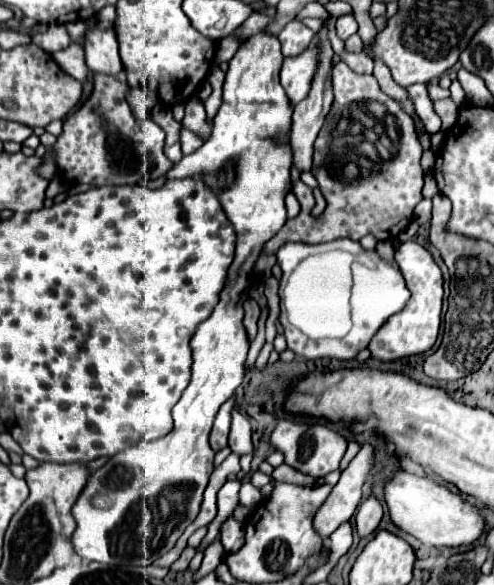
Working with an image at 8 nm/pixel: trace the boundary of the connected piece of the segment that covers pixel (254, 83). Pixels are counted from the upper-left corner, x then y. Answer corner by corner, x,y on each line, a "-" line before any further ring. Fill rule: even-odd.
261,31
241,43
235,57
229,61
225,85
223,85
223,105
219,107
217,115
213,117
213,131
207,143
203,143
201,149
197,149
193,155
183,157
169,173
167,179
185,179
201,173
217,173
225,161
237,159
235,167
235,181
225,193
219,193
219,201
233,223
237,231
237,249
235,249
235,261
229,269
229,279
225,289
221,291
221,299
217,307
213,309
211,317
205,319
193,339
193,367
191,367
191,383
183,391
181,399
173,407
173,429
165,437
157,441
137,443
133,447
123,449
121,453
113,455
101,469
93,471
81,497
73,505
71,513
75,517
77,529
73,531
73,549
79,561
83,563
107,563
107,565
151,565
155,559
165,555
169,549
173,549
175,541
181,537
183,529
197,517
203,491
207,487
207,481
213,473
213,457
215,451
209,447
209,431
213,427
213,419
219,411
219,407
235,393
235,389
243,383
243,363
249,351
249,341
245,327
241,323
243,319
243,301
249,297
249,287
253,283
253,263
257,259
257,253
261,251
263,241
269,241
273,233
281,229
281,225
287,221
285,215
285,193
291,187
289,169
291,169
291,149
289,147
277,147
273,139
265,137
279,137
285,139
291,129
291,105
283,93
283,87
279,85
279,71
283,63
281,43
275,35
-
95,493
107,495
113,499
113,505
109,509
95,509
91,505
91,497

